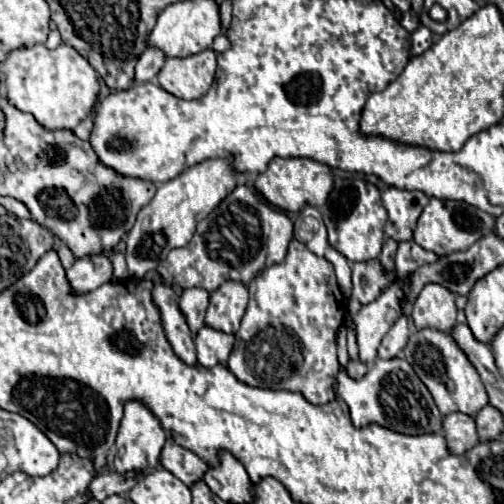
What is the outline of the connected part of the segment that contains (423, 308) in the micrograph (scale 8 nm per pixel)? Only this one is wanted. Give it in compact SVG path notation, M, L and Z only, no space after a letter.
M429 283L419 293L417 301L413 303L413 323L421 329L439 329L449 333L453 323L457 323L457 307L455 295L435 283Z

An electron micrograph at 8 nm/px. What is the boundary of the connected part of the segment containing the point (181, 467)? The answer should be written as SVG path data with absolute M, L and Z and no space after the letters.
M171 437L163 447L161 465L165 465L165 469L171 471L175 477L179 477L187 487L201 481L207 467L205 461L201 461L193 451L177 445Z

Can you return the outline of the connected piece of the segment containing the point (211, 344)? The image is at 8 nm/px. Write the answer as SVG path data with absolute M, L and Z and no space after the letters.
M203 327L195 337L199 365L203 367L215 367L217 363L225 365L233 349L233 341L235 341L235 335L227 335L223 331Z

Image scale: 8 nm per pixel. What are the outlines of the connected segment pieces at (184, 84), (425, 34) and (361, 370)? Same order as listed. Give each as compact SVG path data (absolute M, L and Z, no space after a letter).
M205 49L187 59L167 57L157 79L165 91L179 99L199 99L213 85L215 67L215 51Z
M423 25L417 27L417 31L411 33L411 55L421 55L431 47L431 31Z
M349 361L347 367L345 367L345 371L347 371L347 375L351 379L361 379L367 373L367 367L361 361Z

